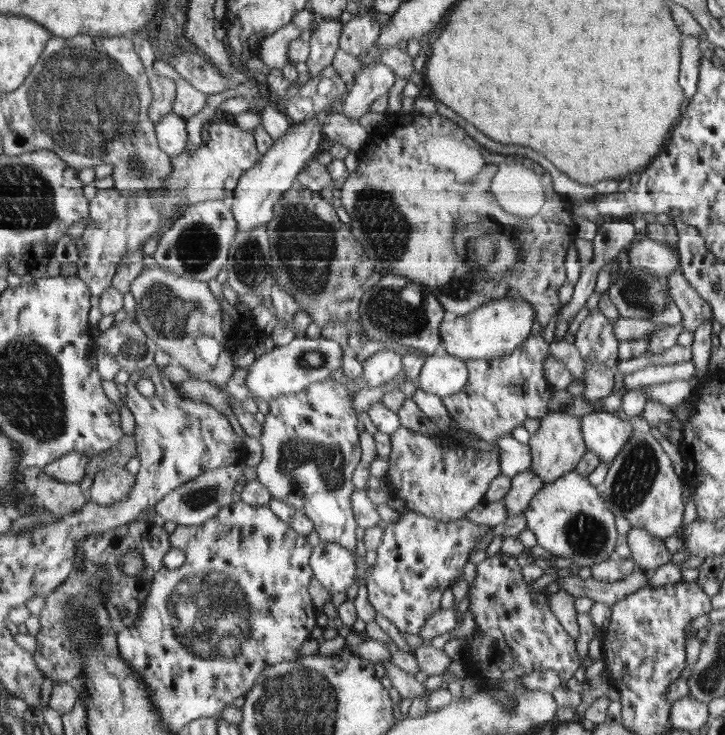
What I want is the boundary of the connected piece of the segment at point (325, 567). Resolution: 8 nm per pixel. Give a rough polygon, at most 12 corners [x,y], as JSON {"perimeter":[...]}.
{"perimeter":[[320,541],[310,558],[314,578],[330,593],[357,580],[350,548]]}

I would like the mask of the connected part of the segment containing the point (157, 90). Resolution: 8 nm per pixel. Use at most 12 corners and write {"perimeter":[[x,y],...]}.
{"perimeter":[[158,73],[149,78],[153,102],[147,116],[156,124],[174,112],[178,86]]}

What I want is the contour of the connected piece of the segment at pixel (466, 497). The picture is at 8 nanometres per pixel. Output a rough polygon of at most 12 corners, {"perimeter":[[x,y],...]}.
{"perimeter":[[407,427],[387,476],[410,511],[442,521],[486,502],[494,450]]}

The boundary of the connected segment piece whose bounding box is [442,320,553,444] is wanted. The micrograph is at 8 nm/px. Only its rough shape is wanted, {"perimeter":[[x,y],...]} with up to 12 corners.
{"perimeter":[[531,334],[498,360],[466,361],[442,397],[459,432],[496,444],[550,413],[550,343]]}

